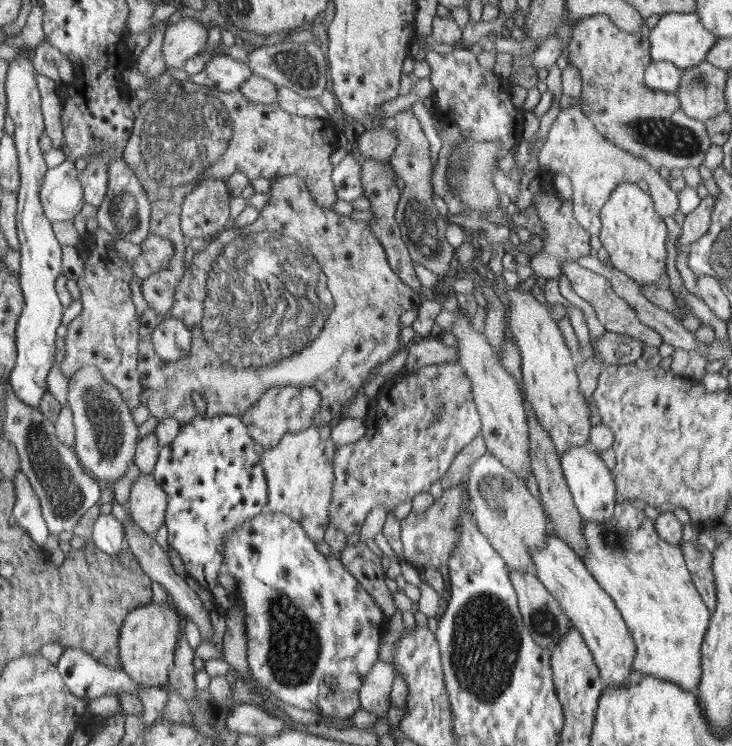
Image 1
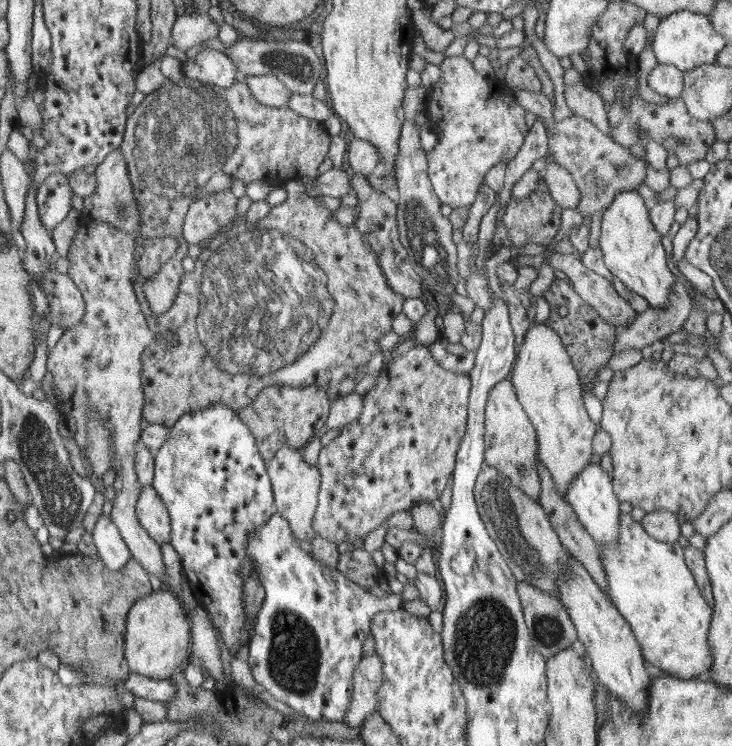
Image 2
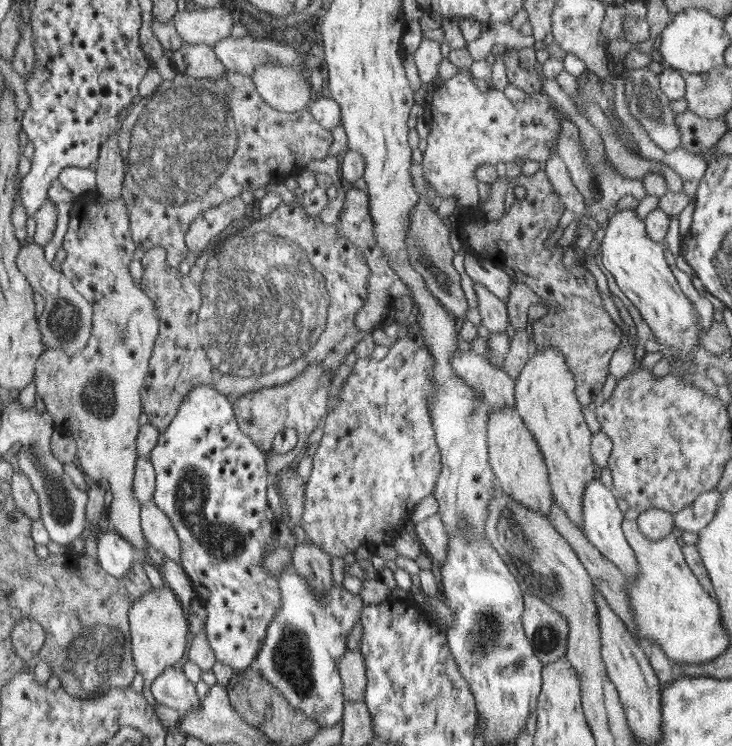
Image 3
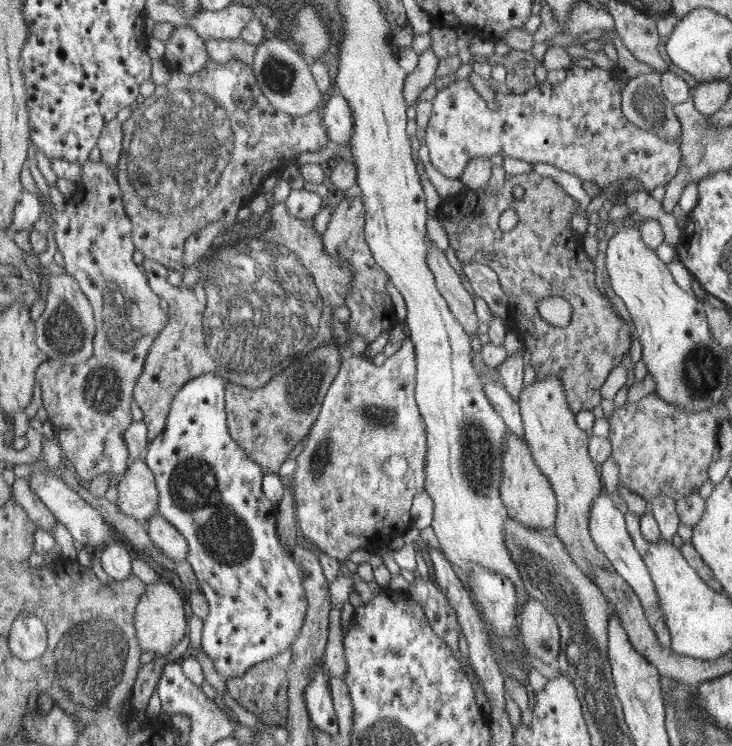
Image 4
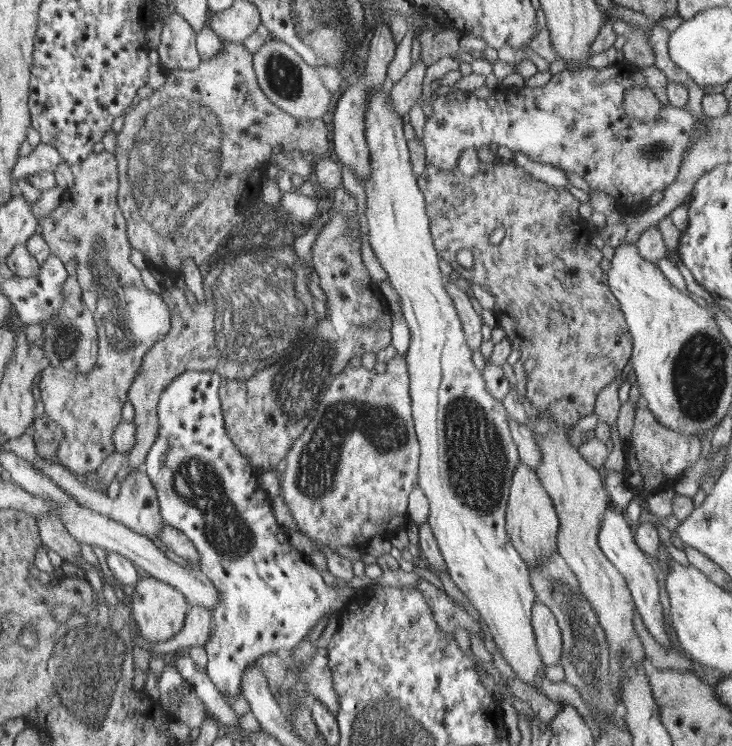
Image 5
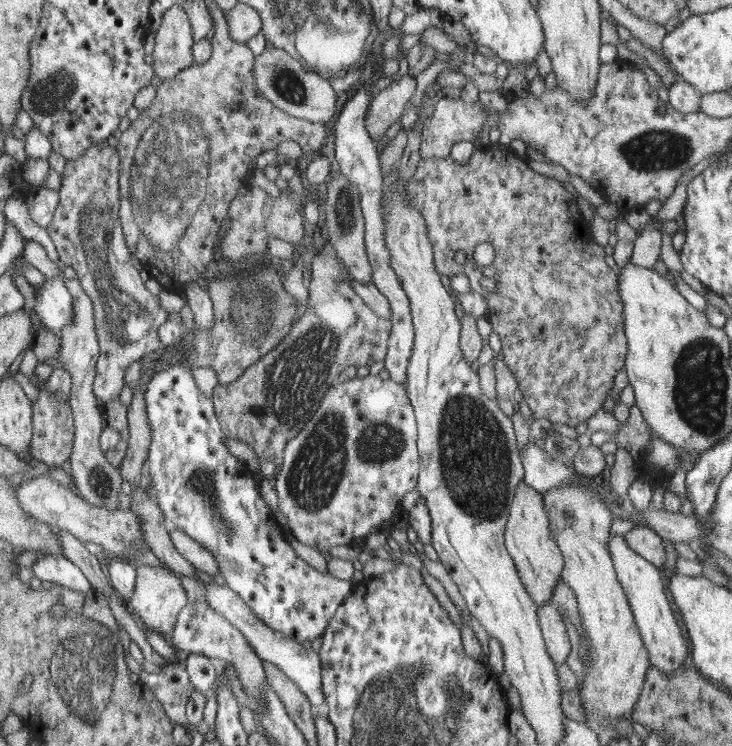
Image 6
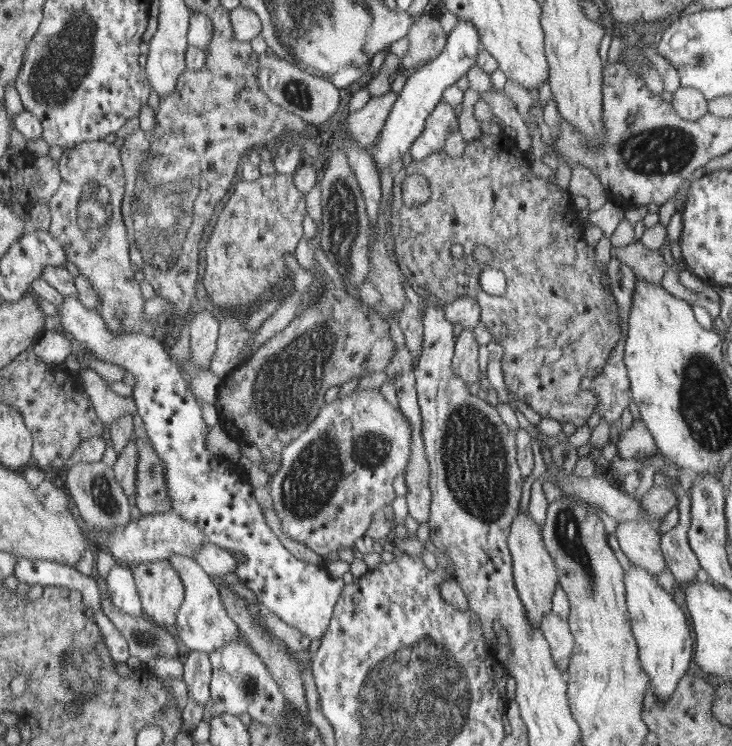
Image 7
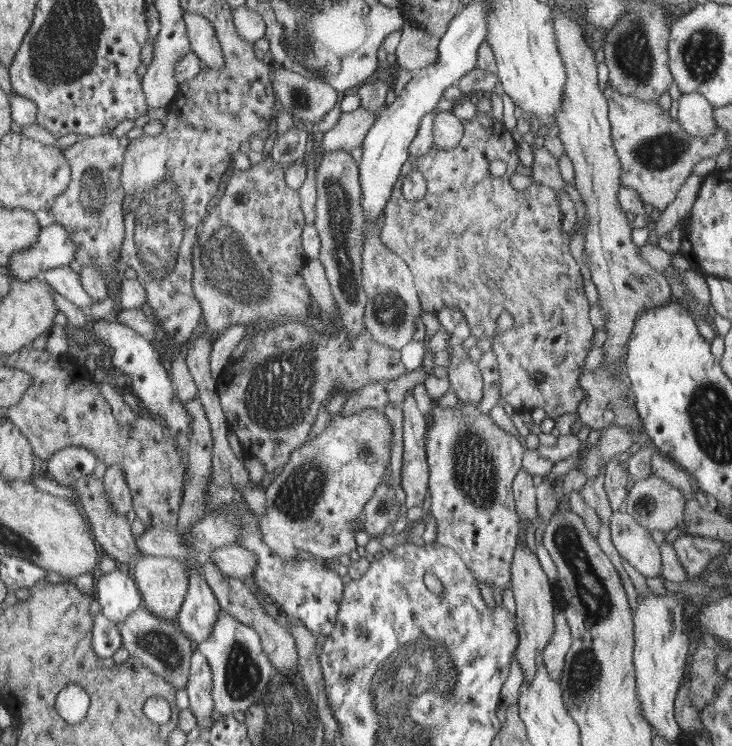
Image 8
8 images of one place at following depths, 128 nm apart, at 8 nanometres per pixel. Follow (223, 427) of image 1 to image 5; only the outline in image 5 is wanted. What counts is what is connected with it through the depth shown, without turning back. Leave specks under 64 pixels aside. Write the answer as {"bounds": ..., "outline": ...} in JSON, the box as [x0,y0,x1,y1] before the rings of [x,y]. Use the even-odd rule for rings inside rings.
{"bounds":[143,371,355,702],"outline":[[[216,371],[182,372],[176,376],[158,400],[158,436],[145,455],[143,470],[156,490],[163,524],[180,530],[195,547],[197,568],[215,587],[218,599],[211,610],[212,631],[203,646],[206,674],[224,702],[239,694],[239,682],[248,662],[263,654],[292,650],[306,639],[306,634],[327,614],[336,614],[355,588],[341,582],[329,588],[317,570],[288,543],[288,534],[275,522],[271,502],[259,490],[255,474],[245,457],[231,443],[223,429],[217,399],[217,386],[223,376]]]}

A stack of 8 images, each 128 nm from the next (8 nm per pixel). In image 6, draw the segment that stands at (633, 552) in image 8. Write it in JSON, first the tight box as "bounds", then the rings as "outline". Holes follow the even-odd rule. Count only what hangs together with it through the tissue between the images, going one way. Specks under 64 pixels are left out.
{"bounds":[623,525,665,568],"outline":[[[634,525],[623,535],[623,538],[632,551],[642,556],[655,568],[659,568],[665,562],[665,551],[662,547],[663,538],[649,527]]]}

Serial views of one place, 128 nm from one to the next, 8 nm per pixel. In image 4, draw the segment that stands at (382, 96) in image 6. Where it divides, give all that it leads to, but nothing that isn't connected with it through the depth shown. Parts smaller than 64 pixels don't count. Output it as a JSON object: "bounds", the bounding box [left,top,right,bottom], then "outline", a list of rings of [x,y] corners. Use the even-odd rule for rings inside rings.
{"bounds":[403,47,438,101],"outline":[[[431,47],[425,48],[419,55],[416,67],[407,73],[406,84],[403,86],[404,99],[414,101],[421,90],[425,88],[432,78],[434,78],[435,67],[437,66],[438,58],[431,50]]]}

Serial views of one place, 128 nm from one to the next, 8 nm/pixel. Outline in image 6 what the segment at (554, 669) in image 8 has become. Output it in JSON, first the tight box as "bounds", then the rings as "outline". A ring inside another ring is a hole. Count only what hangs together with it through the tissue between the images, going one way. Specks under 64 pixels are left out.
{"bounds":[537,603,570,666],"outline":[[[545,603],[538,606],[537,617],[542,636],[545,638],[546,651],[558,666],[565,662],[570,647],[562,616],[553,604]]]}

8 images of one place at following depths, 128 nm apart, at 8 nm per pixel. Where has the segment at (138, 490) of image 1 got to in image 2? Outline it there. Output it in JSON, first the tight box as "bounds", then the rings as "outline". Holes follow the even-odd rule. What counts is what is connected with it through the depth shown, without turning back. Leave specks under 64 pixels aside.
{"bounds":[137,485,170,546],"outline":[[[151,485],[142,486],[138,494],[137,513],[139,524],[159,546],[169,543],[170,520],[158,494]]]}

